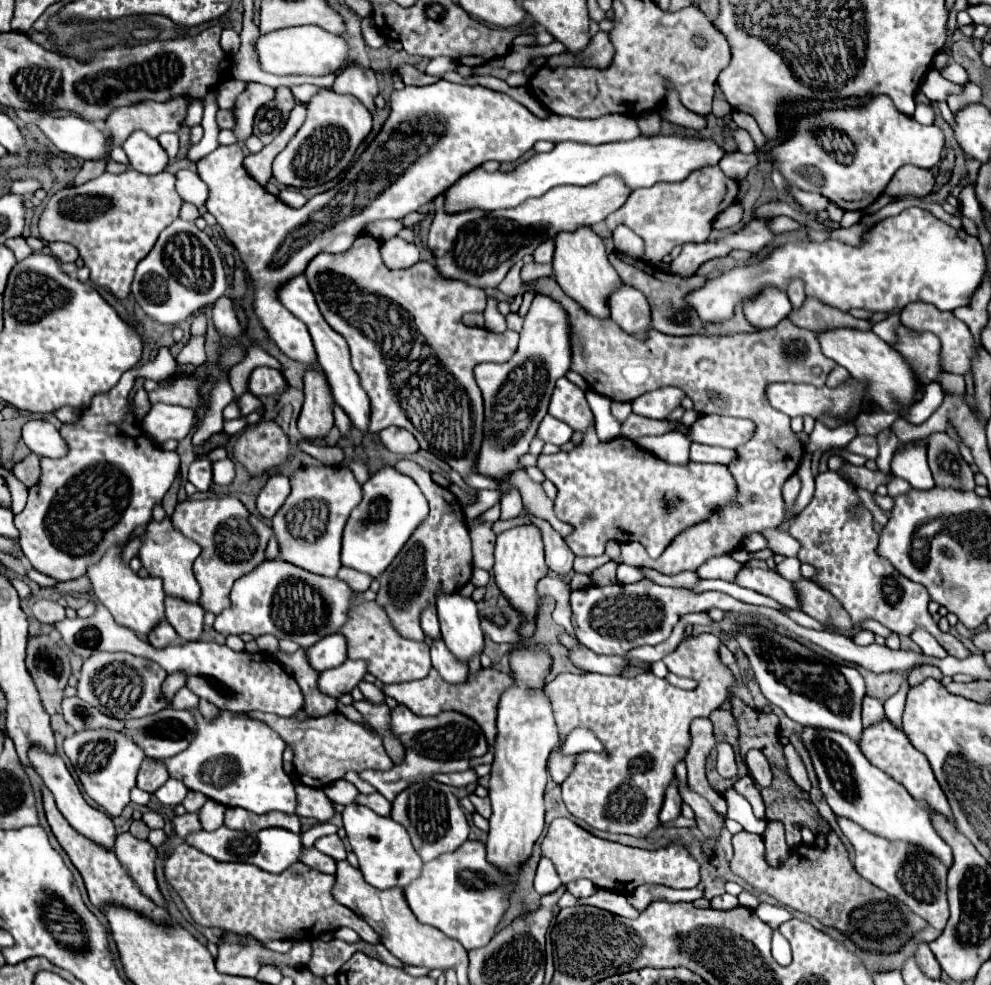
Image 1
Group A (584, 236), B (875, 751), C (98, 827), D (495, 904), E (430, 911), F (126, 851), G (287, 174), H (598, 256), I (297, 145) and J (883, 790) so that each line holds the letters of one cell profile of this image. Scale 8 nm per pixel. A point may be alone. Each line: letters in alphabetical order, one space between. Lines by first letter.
A H
B
C
D E
F
G I
J

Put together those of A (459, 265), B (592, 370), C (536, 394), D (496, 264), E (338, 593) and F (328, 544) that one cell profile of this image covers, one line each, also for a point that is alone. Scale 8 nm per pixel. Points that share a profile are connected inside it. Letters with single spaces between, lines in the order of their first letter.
A D
B
C
E
F

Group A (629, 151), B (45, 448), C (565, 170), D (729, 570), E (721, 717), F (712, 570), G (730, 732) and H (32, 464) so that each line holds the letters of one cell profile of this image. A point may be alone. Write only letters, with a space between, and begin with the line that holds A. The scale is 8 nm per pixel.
A C
B
D F
E G
H

